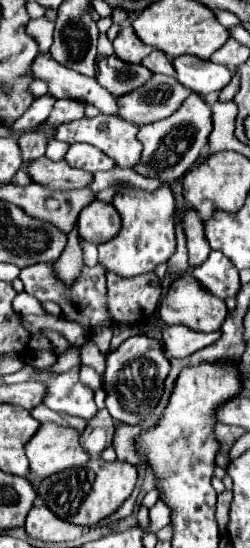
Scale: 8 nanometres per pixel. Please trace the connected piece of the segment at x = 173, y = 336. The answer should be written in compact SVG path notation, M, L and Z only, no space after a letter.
M173 325L163 329L163 345L169 357L187 357L219 339L219 331L213 333L199 333L191 331L183 325Z

